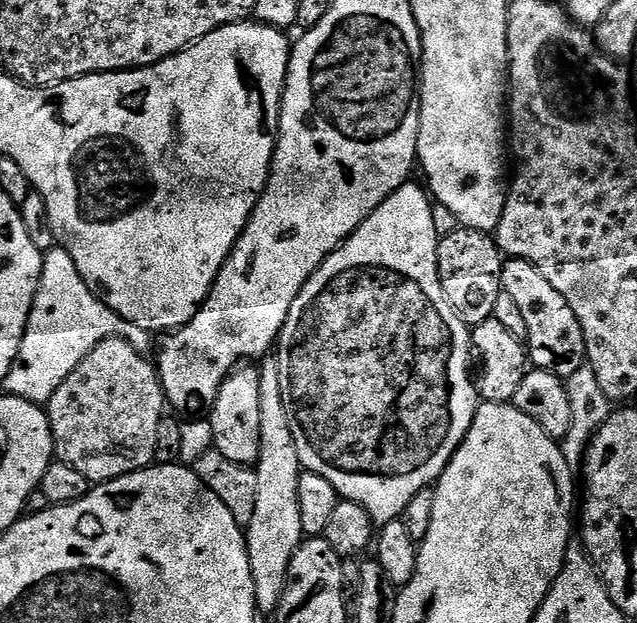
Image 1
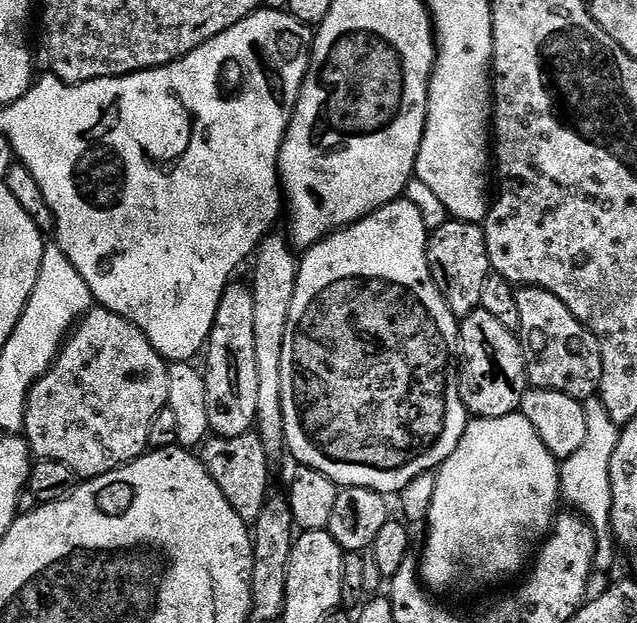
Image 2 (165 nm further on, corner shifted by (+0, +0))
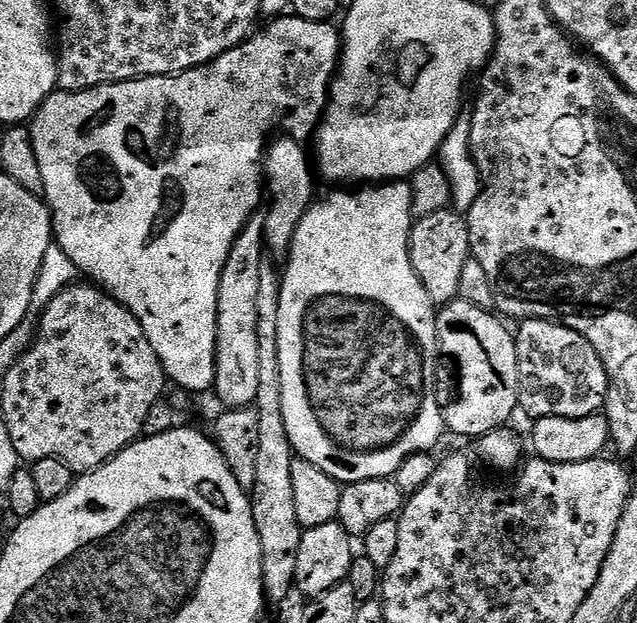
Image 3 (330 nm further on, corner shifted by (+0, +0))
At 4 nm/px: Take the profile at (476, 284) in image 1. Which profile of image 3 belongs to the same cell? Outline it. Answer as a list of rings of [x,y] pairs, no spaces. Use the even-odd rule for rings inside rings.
[[[445,210],[419,217],[412,225],[408,249],[414,274],[418,274],[422,286],[426,286],[426,294],[430,294],[433,304],[443,306],[459,297],[462,270],[472,254],[468,222],[459,211]]]

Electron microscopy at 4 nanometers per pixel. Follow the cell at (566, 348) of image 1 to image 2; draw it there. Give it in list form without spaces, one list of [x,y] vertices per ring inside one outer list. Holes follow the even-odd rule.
[[[516,288],[520,331],[518,339],[528,363],[528,382],[533,388],[554,390],[581,402],[600,391],[602,350],[598,338],[554,294],[541,288]]]

